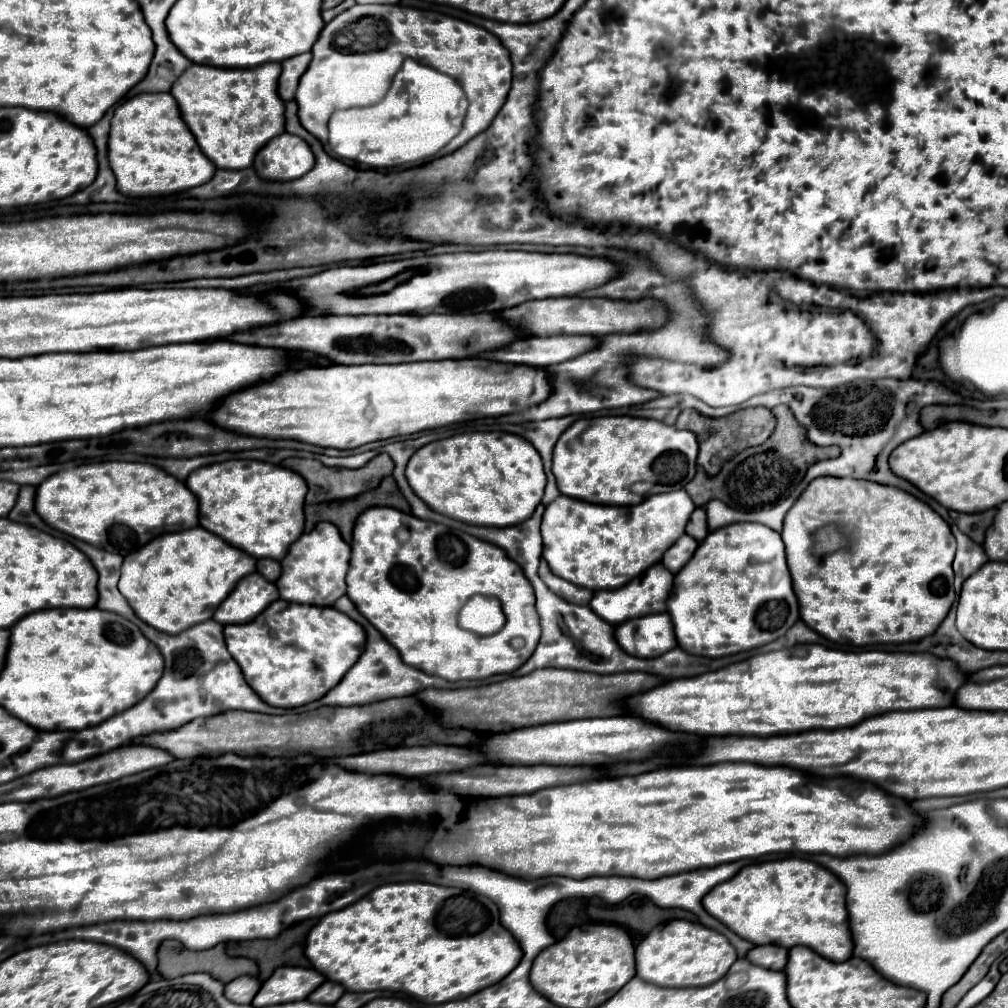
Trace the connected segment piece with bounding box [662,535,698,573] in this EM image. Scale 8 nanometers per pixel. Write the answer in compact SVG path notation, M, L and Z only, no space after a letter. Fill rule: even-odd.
M682 535L666 553L662 559L662 565L666 565L666 569L670 569L670 573L678 573L694 555L698 547L698 541L690 535Z

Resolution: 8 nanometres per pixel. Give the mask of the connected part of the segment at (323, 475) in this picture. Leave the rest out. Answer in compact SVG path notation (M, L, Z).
M376 455L370 463L366 463L360 469L336 469L336 467L326 467L316 459L284 459L282 461L284 467L300 473L306 483L308 483L308 495L306 495L306 503L328 503L328 501L336 501L336 499L348 499L354 497L352 493L364 493L370 491L374 487L378 487L378 483L382 481L382 477L390 475L394 469L394 463L390 461L382 461L382 455Z

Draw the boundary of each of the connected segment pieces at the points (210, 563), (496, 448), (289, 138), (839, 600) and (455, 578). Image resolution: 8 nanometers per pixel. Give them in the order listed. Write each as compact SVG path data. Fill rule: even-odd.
M194 527L154 537L154 541L130 555L122 563L118 589L144 623L162 633L176 635L196 623L212 619L214 609L228 597L234 585L252 571L256 571L254 557L228 545L218 535Z
M474 431L432 441L410 457L406 479L436 513L490 527L526 521L540 503L546 485L540 453L526 439L504 431Z
M282 133L256 155L254 169L264 181L294 181L314 167L314 153L300 137Z
M818 477L818 479L814 479L810 485L808 485L808 489L800 495L800 499L794 503L794 507L786 513L786 519L784 519L784 529L782 529L782 541L784 541L784 545L786 545L786 559L788 559L788 569L790 569L790 575L792 575L792 587L794 587L794 593L796 593L796 597L798 597L798 603L800 603L800 619L808 625L808 627L812 627L814 631L818 631L822 637L826 637L826 639L830 639L830 641L834 641L834 643L840 643L840 645L848 645L848 643L852 643L852 645L856 645L856 647L866 647L866 645L880 645L880 643L910 643L910 641L920 641L920 639L924 639L924 637L928 637L928 635L932 635L936 629L938 629L938 625L944 621L944 617L946 617L946 613L950 611L950 607L952 607L952 603L954 603L954 599L956 599L956 591L954 591L954 571L952 571L952 561L954 561L954 553L956 553L956 541L954 541L954 537L952 537L952 531L950 531L950 527L948 527L948 523L936 513L936 511L932 511L924 501L920 501L920 499L916 499L916 497L912 497L912 495L908 495L908 493L904 493L904 491L900 491L900 489L892 489L892 487L888 487L888 485L878 485L878 483L870 483L870 481L860 481L860 479L852 479L852 477ZM812 535L814 535L814 539L816 539L816 547L814 547L814 553L828 553L828 555L824 555L824 557L818 557L818 555L814 555L812 553L812 545L814 545L814 539L812 539Z
M370 507L356 519L346 587L346 595L354 601L354 607L360 609L360 613L382 633L382 637L394 645L394 649L398 649L406 665L412 665L430 675L438 675L446 681L486 679L490 675L512 673L526 661L526 657L530 657L530 653L534 653L540 639L534 589L524 577L518 563L510 561L510 557L506 557L506 553L492 543L476 539L464 531L418 519L392 507ZM400 527L408 529L410 533L410 537L404 541L396 537L396 531ZM472 593L496 597L502 603L506 623L498 633L476 635L458 627L458 611L464 607L466 595ZM516 637L524 639L524 645L520 649L514 649L510 645L510 641Z

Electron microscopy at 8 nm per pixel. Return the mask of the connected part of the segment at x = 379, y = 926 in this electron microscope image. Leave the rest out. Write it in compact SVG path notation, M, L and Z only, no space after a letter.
M408 881L408 883L382 885L382 887L374 889L374 893L368 893L366 897L362 897L362 901L356 901L354 905L348 905L346 909L340 909L338 913L328 913L326 917L322 917L306 935L304 955L310 959L314 969L318 969L326 979L338 981L340 985L344 985L346 991L384 991L384 989L398 991L400 989L400 991L408 991L408 993L416 995L420 1001L424 1001L428 1005L436 1005L436 1003L448 1003L448 1001L464 999L468 995L474 995L474 993L498 983L520 963L522 949L516 943L516 939L510 935L510 931L506 931L500 925L498 907L494 907L494 903L488 897L482 897L478 893L472 893L472 891L466 891L466 889L460 889L460 887L440 887L440 885L422 883L422 881Z

